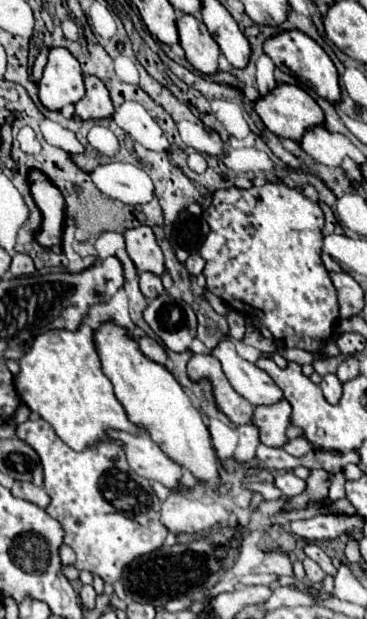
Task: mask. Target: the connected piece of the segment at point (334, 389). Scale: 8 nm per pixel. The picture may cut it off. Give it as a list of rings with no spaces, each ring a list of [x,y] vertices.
[[[326,374],[320,382],[320,388],[330,404],[338,404],[338,400],[342,396],[342,382],[336,378],[336,374]]]

